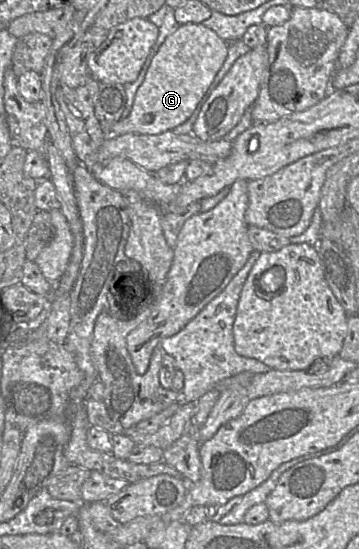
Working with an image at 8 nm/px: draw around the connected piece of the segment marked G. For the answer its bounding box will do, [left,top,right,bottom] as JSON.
[106,23,229,137]

